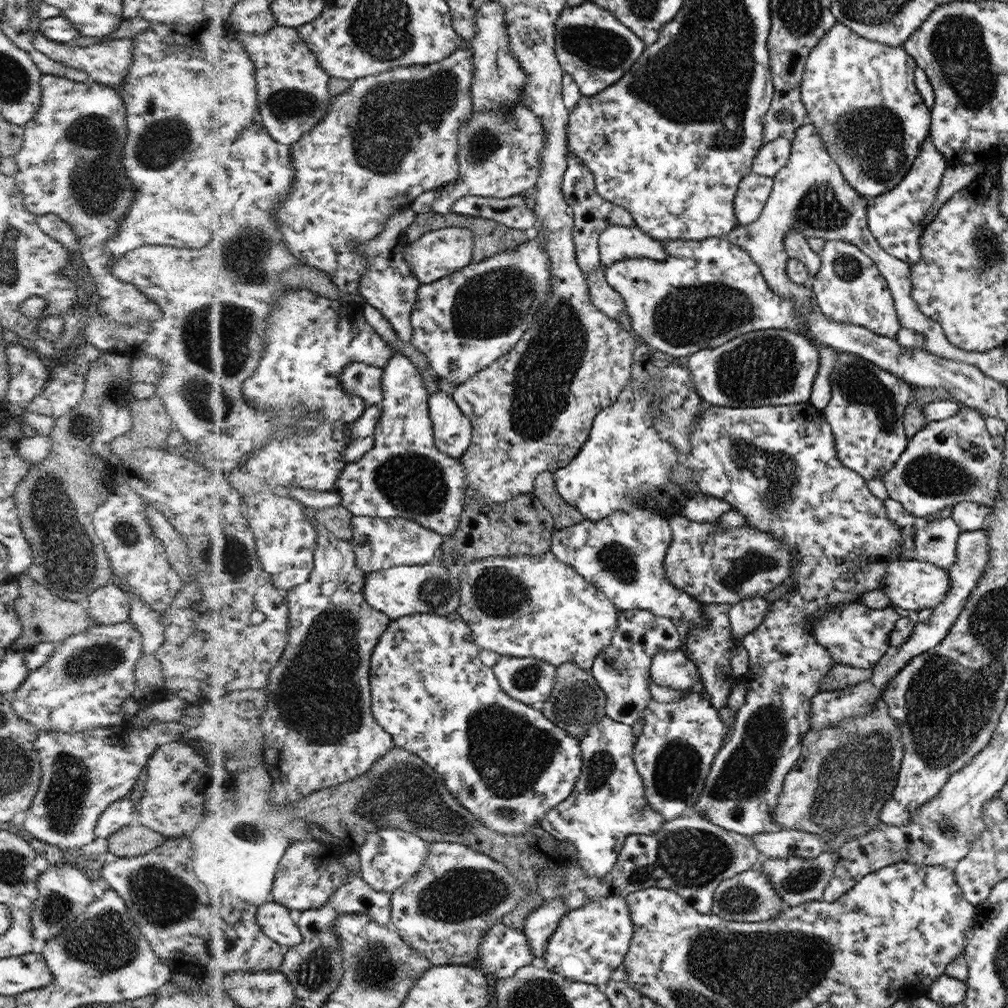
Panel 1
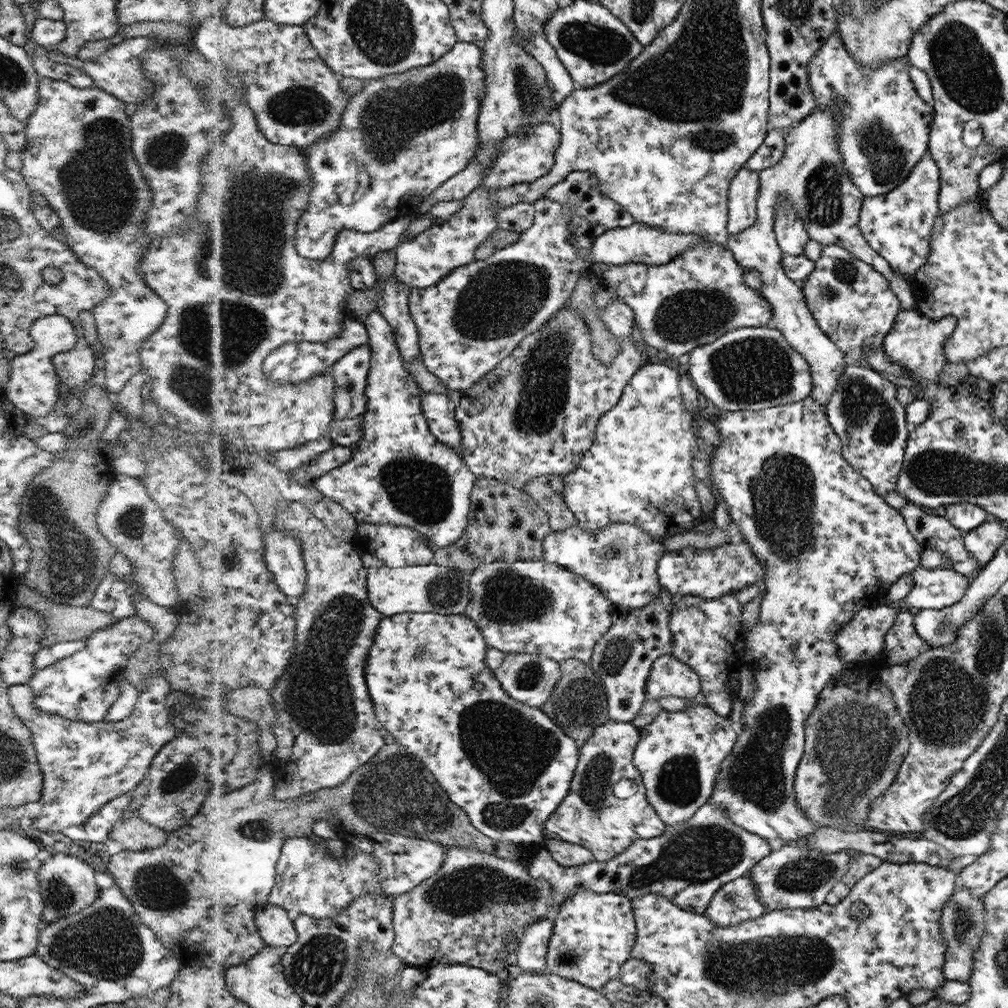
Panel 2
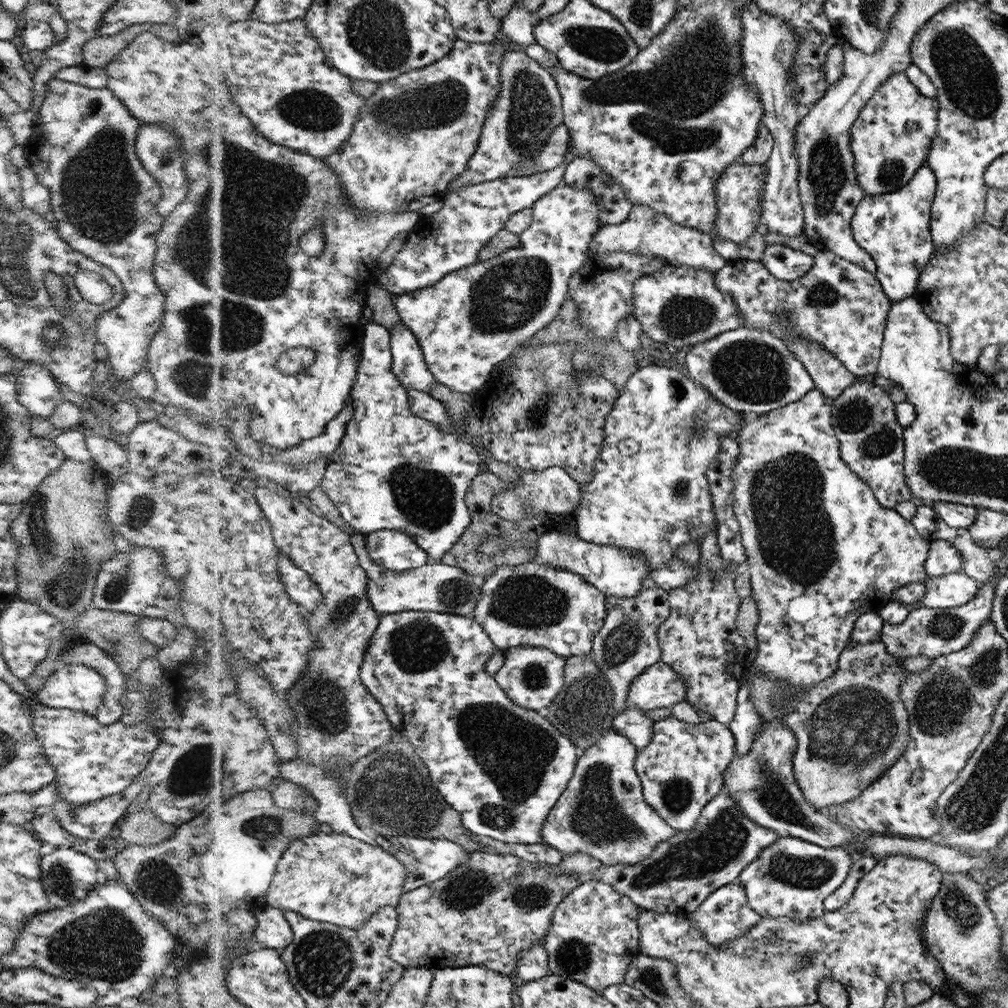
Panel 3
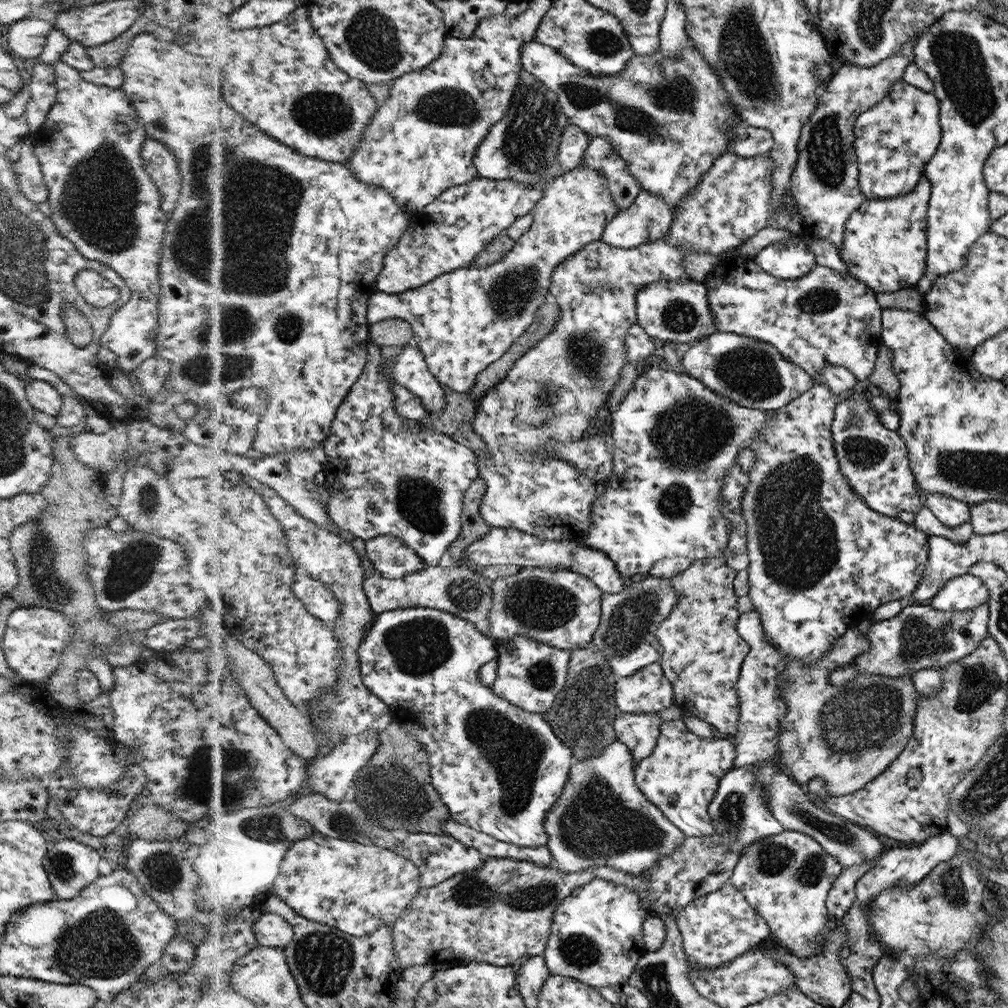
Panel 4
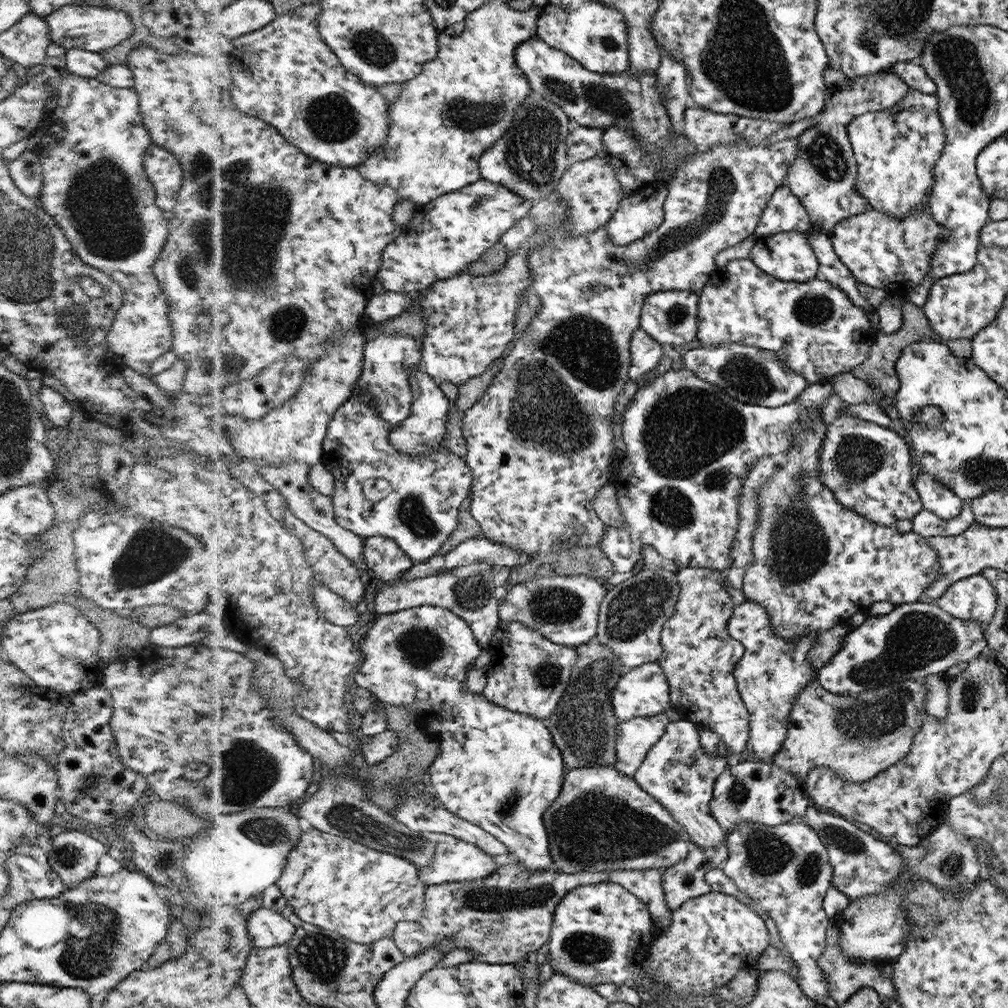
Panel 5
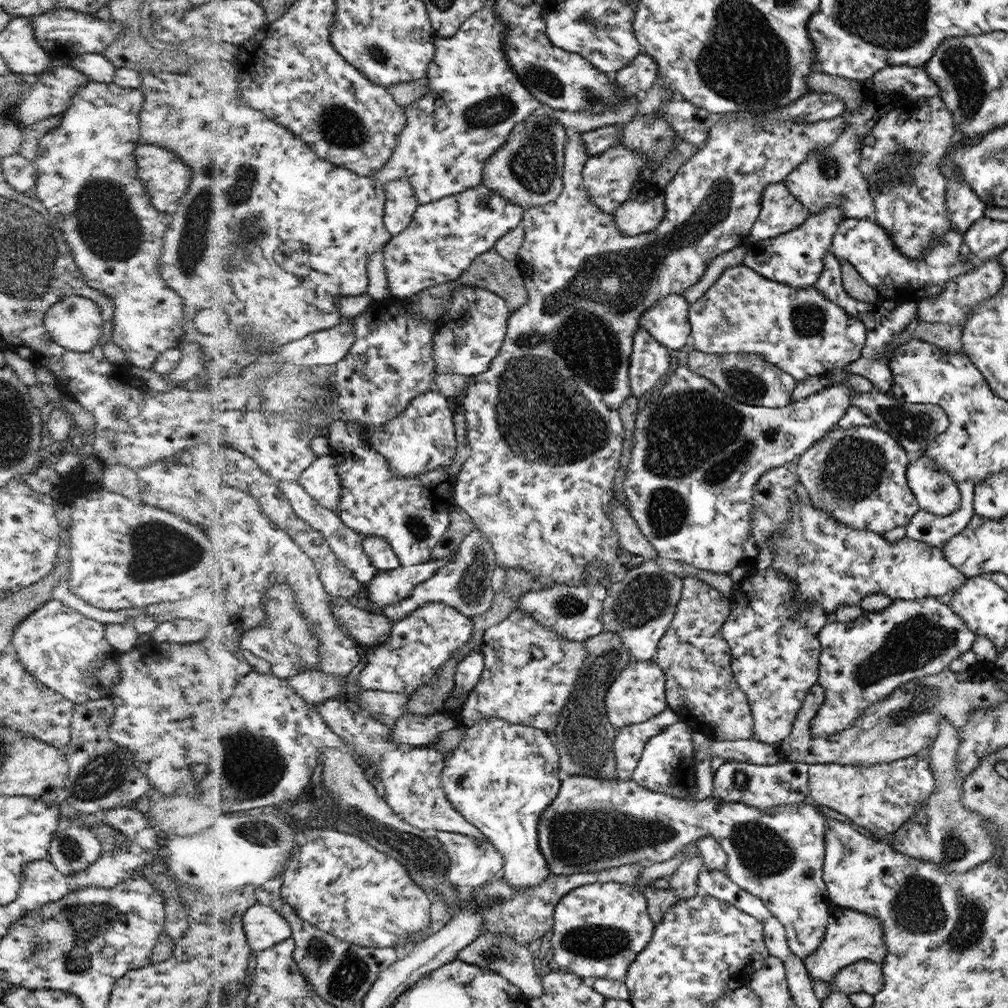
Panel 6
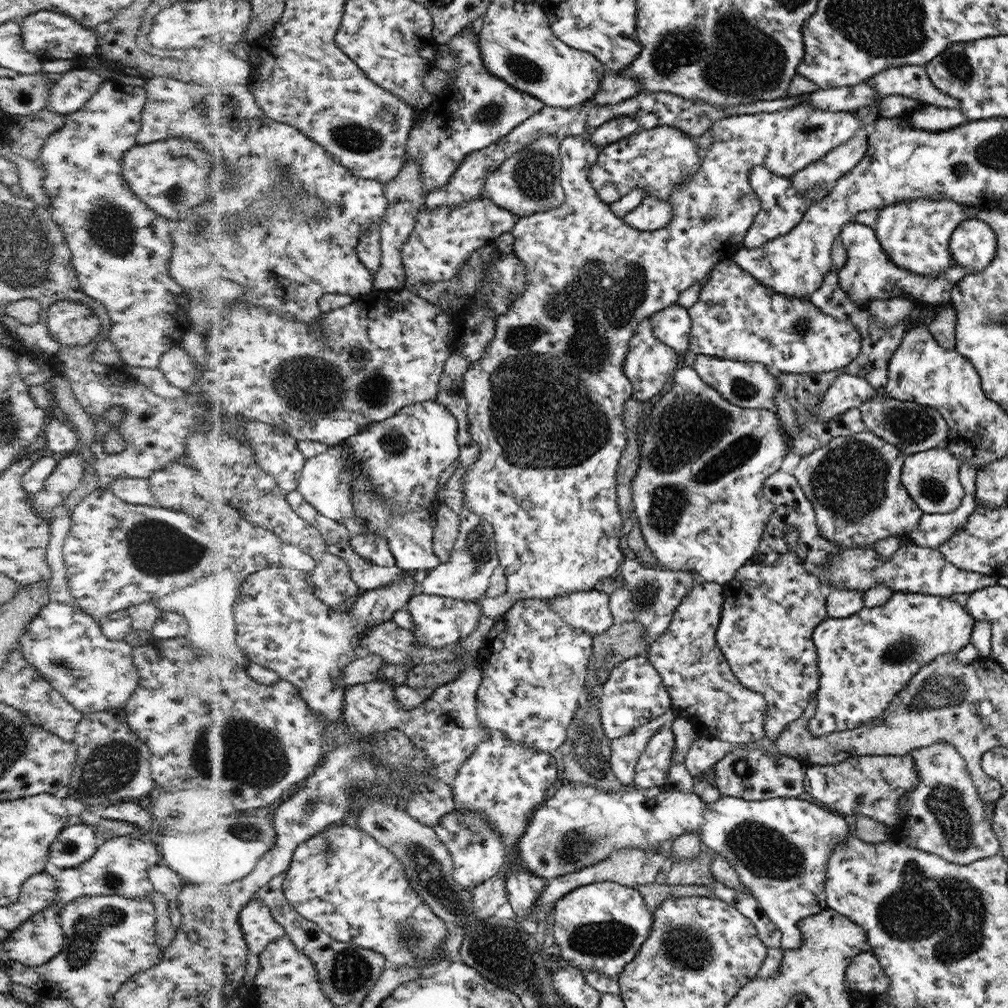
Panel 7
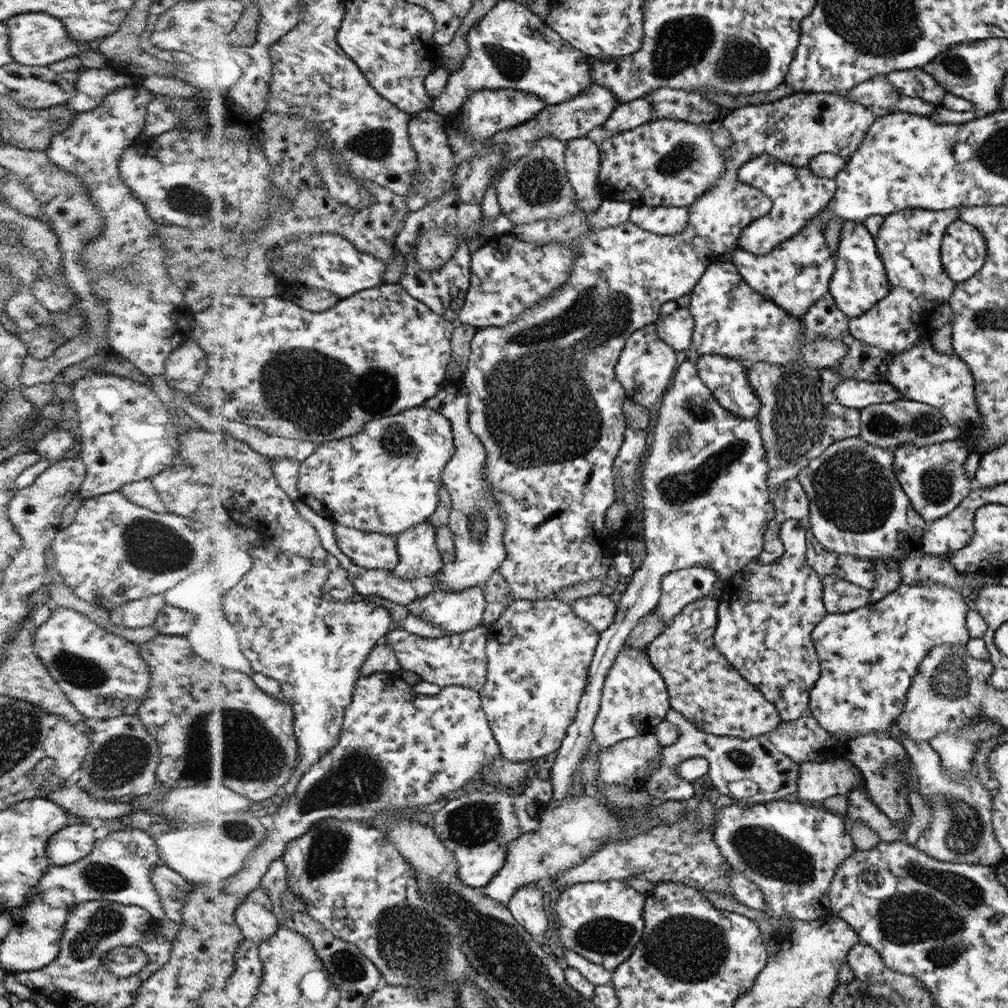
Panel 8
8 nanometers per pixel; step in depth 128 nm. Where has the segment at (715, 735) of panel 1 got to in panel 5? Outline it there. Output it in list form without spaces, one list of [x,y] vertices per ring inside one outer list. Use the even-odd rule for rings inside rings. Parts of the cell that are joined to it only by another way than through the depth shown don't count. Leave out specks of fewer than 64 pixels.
[[[679,719],[666,725],[665,732],[651,746],[645,760],[631,777],[674,816],[675,822],[689,835],[690,843],[698,848],[716,848],[722,845],[725,834],[710,814],[709,804],[714,782],[727,769],[726,755],[723,749],[717,753],[704,751],[695,724]]]

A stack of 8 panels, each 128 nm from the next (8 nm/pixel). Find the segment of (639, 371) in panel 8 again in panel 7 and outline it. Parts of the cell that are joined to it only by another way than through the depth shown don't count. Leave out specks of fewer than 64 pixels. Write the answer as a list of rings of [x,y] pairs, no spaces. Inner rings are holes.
[[[648,319],[639,321],[636,330],[637,332],[630,338],[629,352],[626,354],[625,376],[631,382],[631,398],[642,403],[663,388],[667,376],[675,370],[677,362],[675,362],[675,352],[657,338]]]

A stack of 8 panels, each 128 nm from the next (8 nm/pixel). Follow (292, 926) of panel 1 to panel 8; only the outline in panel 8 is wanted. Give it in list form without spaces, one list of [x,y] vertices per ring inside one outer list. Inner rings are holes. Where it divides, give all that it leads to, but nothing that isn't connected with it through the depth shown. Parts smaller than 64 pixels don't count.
[[[263,886],[255,888],[254,892],[238,907],[236,922],[246,935],[247,940],[253,940],[259,945],[277,932],[281,925],[273,911],[271,898]]]

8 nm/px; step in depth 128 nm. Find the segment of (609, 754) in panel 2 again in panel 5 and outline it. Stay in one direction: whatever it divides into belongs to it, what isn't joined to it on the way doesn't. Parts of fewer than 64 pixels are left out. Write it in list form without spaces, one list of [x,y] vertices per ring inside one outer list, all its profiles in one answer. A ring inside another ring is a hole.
[[[595,765],[565,771],[562,790],[550,808],[542,814],[549,836],[549,854],[553,869],[561,873],[582,871],[607,873],[615,870],[662,870],[681,861],[687,855],[690,839],[675,818],[651,798],[630,776],[619,773],[614,765]]]

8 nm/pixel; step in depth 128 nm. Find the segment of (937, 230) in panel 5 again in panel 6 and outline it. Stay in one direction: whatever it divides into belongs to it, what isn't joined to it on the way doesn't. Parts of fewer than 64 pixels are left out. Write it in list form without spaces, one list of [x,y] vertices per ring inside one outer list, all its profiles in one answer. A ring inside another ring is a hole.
[[[843,218],[831,241],[830,253],[836,259],[841,258],[849,262],[855,272],[876,290],[879,299],[892,300],[896,306],[916,303],[923,297],[937,295],[943,292],[951,277],[975,268],[974,261],[967,262],[966,259],[959,258],[959,251],[963,249],[964,241],[962,233],[951,230],[947,232],[945,238],[935,241],[923,256],[911,259],[894,245],[889,231],[879,226],[879,223],[866,218]]]

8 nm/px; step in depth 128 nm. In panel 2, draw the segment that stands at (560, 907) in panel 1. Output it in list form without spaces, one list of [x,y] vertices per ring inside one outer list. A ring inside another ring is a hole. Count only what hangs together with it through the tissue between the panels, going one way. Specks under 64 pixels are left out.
[[[547,917],[527,925],[518,946],[512,951],[513,961],[523,972],[543,972],[546,965],[547,945],[553,932],[554,922]]]

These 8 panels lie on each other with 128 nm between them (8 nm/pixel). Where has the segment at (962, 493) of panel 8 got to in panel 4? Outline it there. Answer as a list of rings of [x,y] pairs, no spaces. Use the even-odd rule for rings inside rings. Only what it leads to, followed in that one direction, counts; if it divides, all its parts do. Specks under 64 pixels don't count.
[[[934,493],[926,496],[923,506],[932,511],[935,518],[941,520],[948,527],[970,522],[969,506],[962,500]]]

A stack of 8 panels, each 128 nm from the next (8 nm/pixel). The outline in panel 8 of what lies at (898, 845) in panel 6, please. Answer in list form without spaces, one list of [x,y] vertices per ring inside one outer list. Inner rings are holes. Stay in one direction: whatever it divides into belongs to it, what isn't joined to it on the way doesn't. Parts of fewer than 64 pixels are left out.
[[[899,736],[897,742],[905,749],[915,774],[919,776],[919,794],[923,794],[923,798],[927,798],[931,804],[931,825],[922,831],[913,847],[940,862],[974,866],[997,864],[1002,848],[999,848],[1000,844],[997,844],[998,840],[991,832],[989,816],[993,810],[987,788],[971,773],[963,773],[959,781],[949,780],[951,775],[943,770],[941,759],[929,742],[915,742],[907,736]]]

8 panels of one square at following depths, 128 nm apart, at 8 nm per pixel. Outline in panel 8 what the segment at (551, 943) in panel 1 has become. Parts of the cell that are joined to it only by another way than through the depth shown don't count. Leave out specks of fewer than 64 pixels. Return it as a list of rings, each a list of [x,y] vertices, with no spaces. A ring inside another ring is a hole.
[[[607,880],[607,882],[584,882],[574,884],[563,889],[555,895],[553,913],[559,922],[558,939],[562,948],[571,950],[582,956],[592,964],[601,966],[610,974],[625,962],[634,950],[634,946],[642,938],[645,928],[645,919],[642,913],[645,911],[645,896],[638,894],[635,889],[623,880]]]

